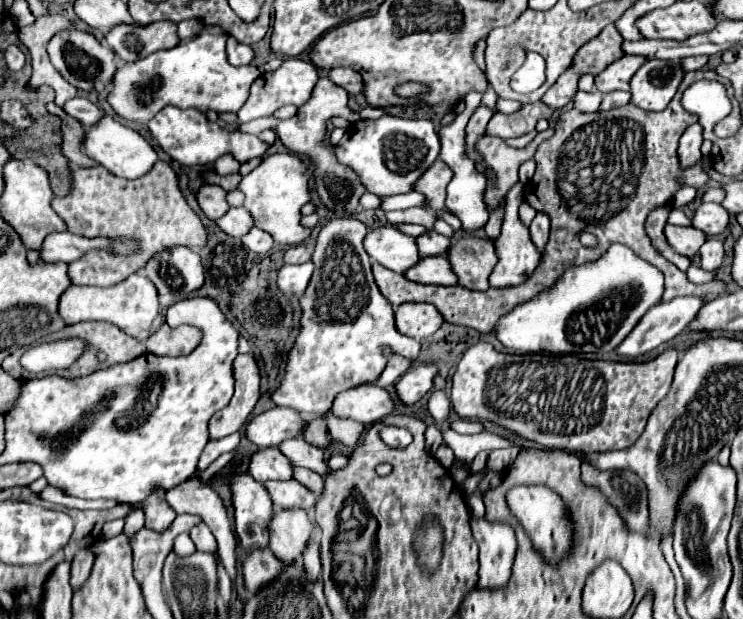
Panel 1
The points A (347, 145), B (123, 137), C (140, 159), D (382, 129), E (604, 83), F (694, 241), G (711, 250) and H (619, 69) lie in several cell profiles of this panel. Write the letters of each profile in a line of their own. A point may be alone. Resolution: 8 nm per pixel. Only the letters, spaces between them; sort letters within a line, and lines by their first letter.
A D
B C
E H
F
G

